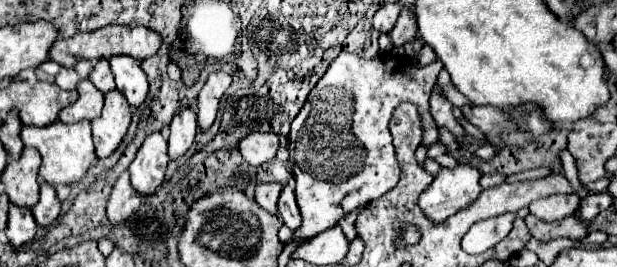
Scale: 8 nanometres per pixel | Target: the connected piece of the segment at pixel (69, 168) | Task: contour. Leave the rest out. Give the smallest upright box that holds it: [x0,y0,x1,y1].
[20,120,96,184]

